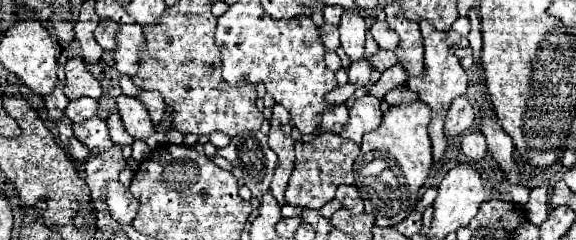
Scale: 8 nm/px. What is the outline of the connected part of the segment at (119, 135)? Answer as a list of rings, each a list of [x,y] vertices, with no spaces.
[[[111,114],[111,116],[107,118],[107,124],[109,124],[109,134],[111,134],[111,140],[113,140],[113,142],[117,142],[117,144],[121,144],[121,146],[135,142],[135,138],[127,134],[127,130],[125,130],[119,114]]]

